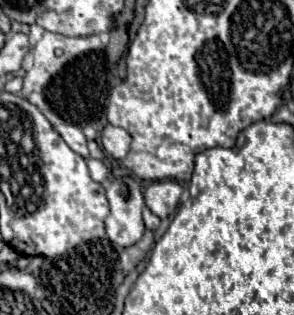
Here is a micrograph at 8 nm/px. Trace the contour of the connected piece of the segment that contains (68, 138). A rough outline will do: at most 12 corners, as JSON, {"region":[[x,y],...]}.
{"region":[[72,123],[56,125],[68,147],[90,159],[88,141]]}

